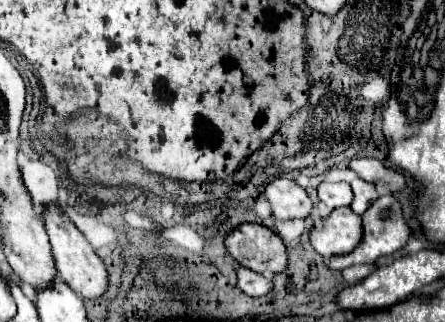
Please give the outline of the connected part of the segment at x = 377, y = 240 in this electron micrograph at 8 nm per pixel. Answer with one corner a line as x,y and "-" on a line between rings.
384,195
378,197
372,207
362,215
362,241
350,251
350,253
342,253
342,255
332,255
326,265
334,271
342,271
346,267
352,265
362,265
362,263
374,263
378,257
382,255
392,255
396,253
400,247
404,247
404,243
410,237
410,229
402,217
402,209
400,203
392,197
392,195

